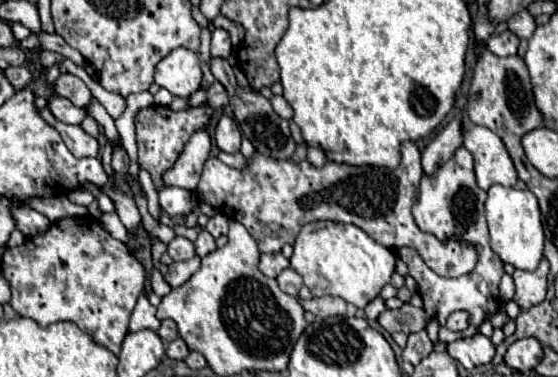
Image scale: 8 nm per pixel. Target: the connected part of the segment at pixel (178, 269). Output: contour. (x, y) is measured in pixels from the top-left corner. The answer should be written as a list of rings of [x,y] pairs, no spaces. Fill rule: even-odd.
[[[193,256],[191,260],[185,260],[185,262],[173,262],[169,266],[169,272],[165,274],[165,282],[171,288],[179,288],[199,270],[199,266],[201,266],[201,258],[199,256]]]

